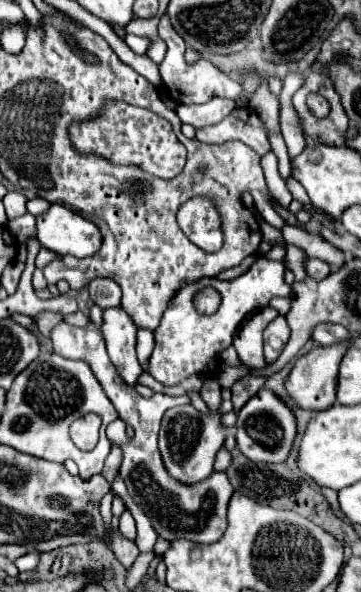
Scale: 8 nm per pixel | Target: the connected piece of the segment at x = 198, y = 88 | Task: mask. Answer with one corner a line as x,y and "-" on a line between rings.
162,17
160,23
158,23
158,33
160,33
160,39
166,43
168,51
166,51
166,57
164,61
160,63
160,75
162,75
162,81
164,81
164,87
166,91
170,93
170,97
176,101
176,103
204,103
212,97
230,97
230,99
238,99
240,93
242,93
242,87
238,81
230,79
224,71
220,71
218,67
214,67
210,61
202,59
198,61
196,65
188,65
184,61
184,51
186,51
186,43
184,39
174,31
174,27
170,25
168,17

